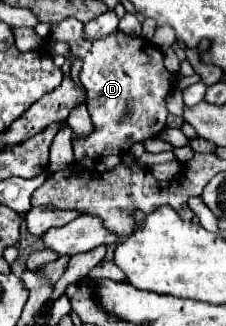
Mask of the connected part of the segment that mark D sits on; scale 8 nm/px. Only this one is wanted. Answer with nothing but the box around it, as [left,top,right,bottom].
[51,18,175,163]

